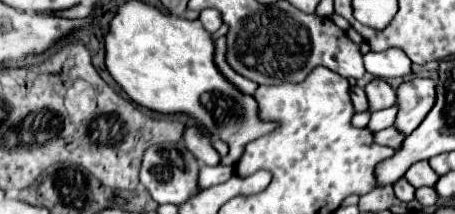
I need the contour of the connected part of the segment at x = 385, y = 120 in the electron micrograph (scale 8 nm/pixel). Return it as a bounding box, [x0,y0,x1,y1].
[369,105,397,133]

